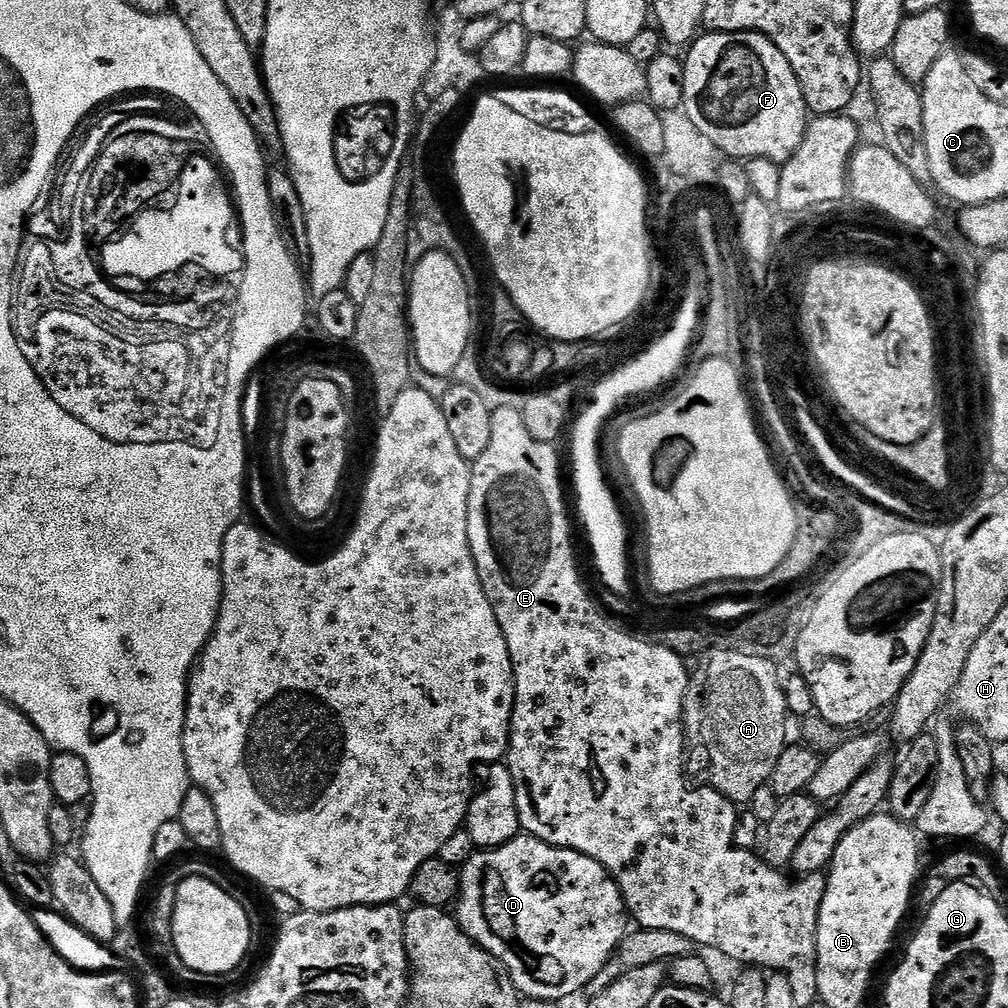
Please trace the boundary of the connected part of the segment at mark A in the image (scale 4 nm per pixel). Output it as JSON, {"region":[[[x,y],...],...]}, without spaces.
{"region":[[[721,646],[717,652],[711,650],[705,651],[699,657],[700,665],[694,668],[688,682],[688,692],[684,695],[684,731],[686,733],[686,744],[689,749],[692,748],[698,755],[704,756],[704,760],[708,763],[708,780],[707,787],[714,789],[715,792],[721,792],[725,798],[731,800],[737,806],[744,806],[747,800],[752,800],[760,792],[760,787],[763,789],[768,783],[768,779],[772,776],[774,770],[774,762],[778,762],[778,754],[782,754],[785,748],[784,743],[784,721],[789,719],[790,713],[786,706],[786,698],[784,697],[784,689],[782,687],[781,677],[776,677],[773,661],[763,660],[762,658],[754,658],[750,654],[738,654],[733,652],[727,646]]]}

